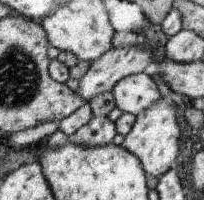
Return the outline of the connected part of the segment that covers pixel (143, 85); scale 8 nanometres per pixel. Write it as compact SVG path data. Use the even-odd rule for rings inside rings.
M146 73L131 74L113 89L115 105L128 114L138 116L161 99L158 85Z

